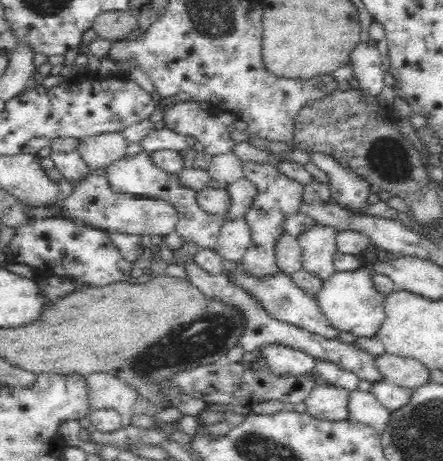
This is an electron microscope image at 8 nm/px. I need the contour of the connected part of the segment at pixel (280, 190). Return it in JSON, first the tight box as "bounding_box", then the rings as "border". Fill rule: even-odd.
{"bounding_box":[242,161,303,278],"border":[[[245,161],[242,167],[243,177],[255,184],[257,195],[253,204],[244,216],[251,233],[251,245],[242,257],[243,268],[257,278],[263,278],[280,273],[275,263],[276,245],[279,237],[286,233],[285,221],[301,211],[303,187],[299,182],[289,179],[281,173],[276,165]]]}

